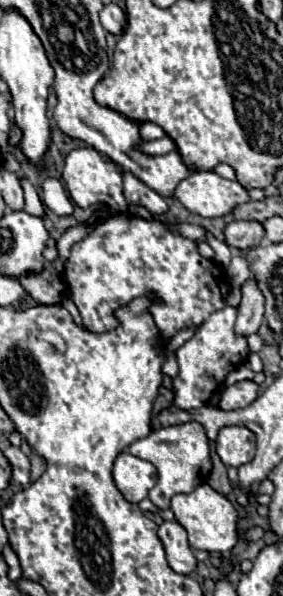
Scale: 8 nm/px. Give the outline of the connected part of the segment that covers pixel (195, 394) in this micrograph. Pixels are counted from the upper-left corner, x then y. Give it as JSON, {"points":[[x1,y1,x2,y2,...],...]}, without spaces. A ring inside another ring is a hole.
{"points":[[225,306,219,312,213,312,197,330,197,334,187,340,177,352,177,364,179,364,179,374,173,380,173,392,175,392,175,404,179,408,201,408,207,406,213,392,219,390,223,384,225,376,233,370,239,368,241,364,247,362,249,356,249,346,247,338,239,336,235,332,235,318,237,318,237,308]]}

